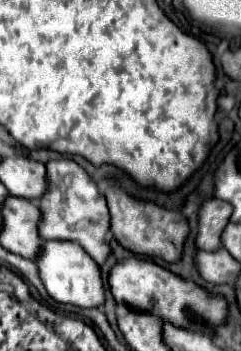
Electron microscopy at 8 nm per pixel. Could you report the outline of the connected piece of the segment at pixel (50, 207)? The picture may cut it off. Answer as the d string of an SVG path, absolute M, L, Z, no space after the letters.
M51 159L47 167L47 189L37 199L41 207L39 219L39 237L41 239L63 239L79 243L95 263L103 263L109 245L105 233L109 231L109 211L105 197L99 193L95 181L73 161L73 159Z

